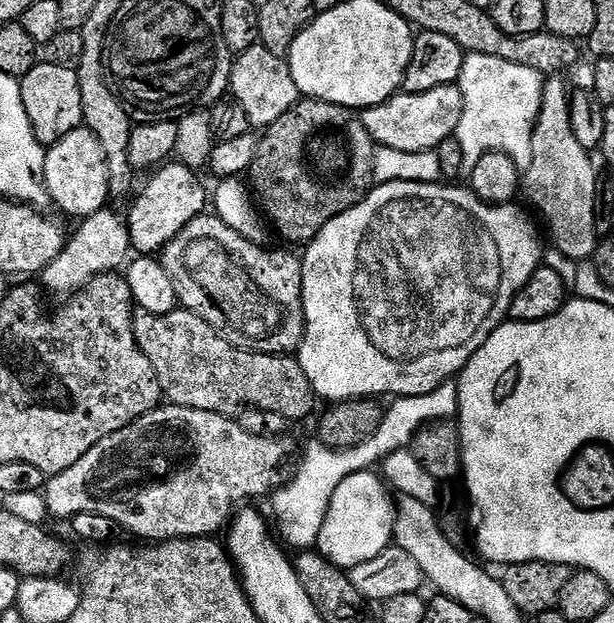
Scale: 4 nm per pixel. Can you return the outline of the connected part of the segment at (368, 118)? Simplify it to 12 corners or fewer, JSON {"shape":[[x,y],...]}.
{"shape":[[461,88],[398,93],[359,118],[374,144],[432,151],[454,138]]}

